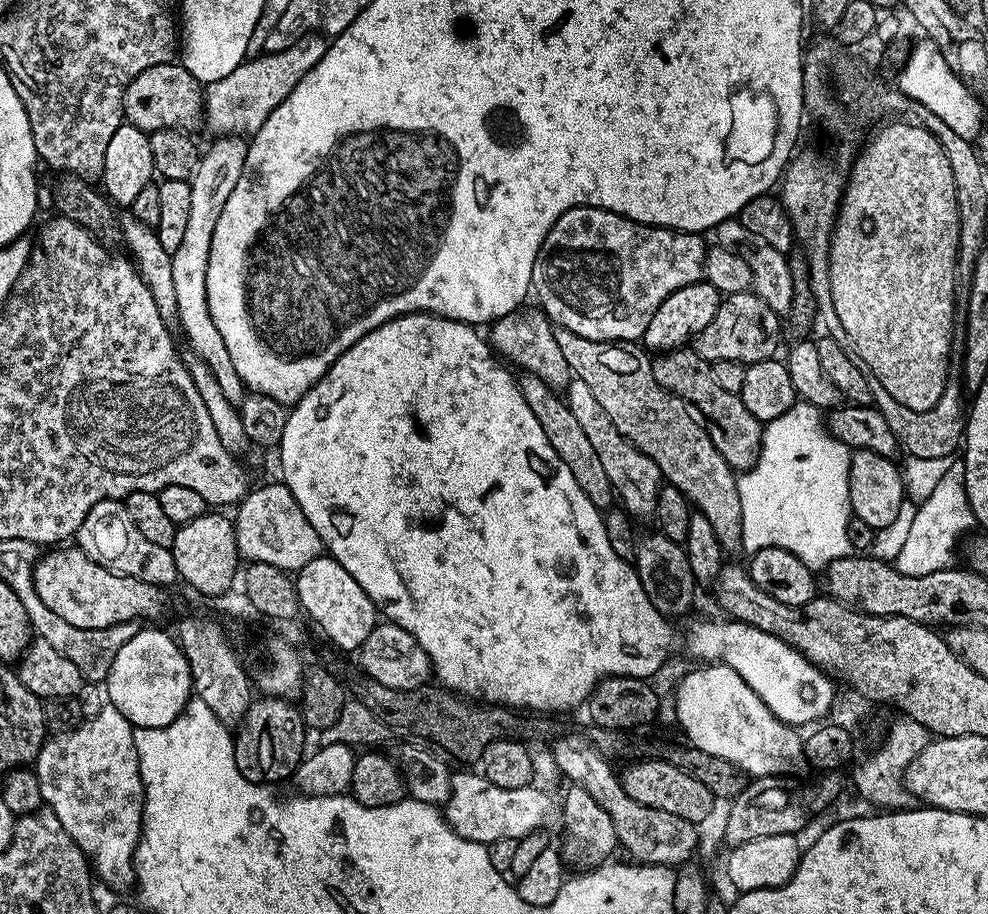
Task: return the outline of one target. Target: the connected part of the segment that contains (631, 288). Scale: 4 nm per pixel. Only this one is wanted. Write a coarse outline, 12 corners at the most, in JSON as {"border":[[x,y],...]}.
{"border":[[566,210],[531,291],[556,328],[636,342],[704,280],[695,232]]}

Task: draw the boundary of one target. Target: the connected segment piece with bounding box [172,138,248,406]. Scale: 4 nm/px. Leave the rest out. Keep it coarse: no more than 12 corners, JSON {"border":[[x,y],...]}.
{"border":[[218,138],[190,183],[190,219],[172,253],[178,324],[233,405],[246,395],[210,318],[214,226],[248,145]]}

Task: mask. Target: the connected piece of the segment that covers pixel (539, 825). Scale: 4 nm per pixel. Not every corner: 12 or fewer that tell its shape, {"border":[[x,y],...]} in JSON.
{"border":[[479,771],[452,772],[442,815],[485,846],[541,831],[540,786],[502,790]]}

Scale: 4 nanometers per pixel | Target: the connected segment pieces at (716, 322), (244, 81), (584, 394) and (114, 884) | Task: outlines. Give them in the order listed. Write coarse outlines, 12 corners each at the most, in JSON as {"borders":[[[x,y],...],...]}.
{"borders":[[[755,292],[721,299],[694,350],[709,362],[773,359],[781,317]],[[304,34],[203,87],[214,136],[255,135],[324,57]],[[586,383],[566,385],[570,414],[624,511],[655,517],[658,466],[618,432]],[[115,706],[45,739],[41,801],[116,892],[144,783]]]}

